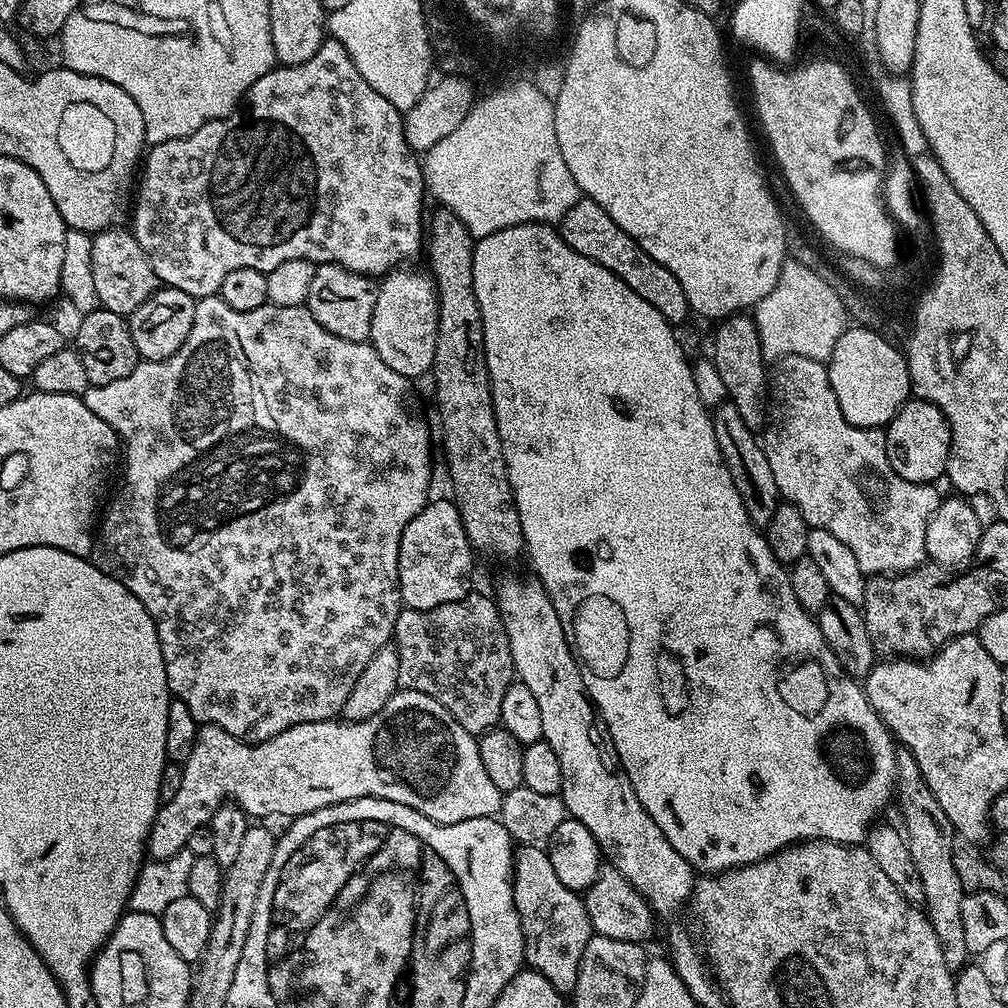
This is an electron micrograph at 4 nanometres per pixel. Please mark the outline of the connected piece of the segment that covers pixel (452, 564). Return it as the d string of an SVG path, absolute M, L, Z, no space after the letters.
M451 499L425 504L406 526L398 550L398 582L403 607L426 610L446 602L460 600L470 591L468 575L472 572L472 543L466 538L464 523Z

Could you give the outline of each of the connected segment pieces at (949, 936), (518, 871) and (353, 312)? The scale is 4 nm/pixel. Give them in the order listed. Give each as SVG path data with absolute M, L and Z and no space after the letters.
M903 746L896 750L894 804L900 807L900 816L904 819L902 831L910 846L910 858L914 858L914 870L918 870L918 878L922 878L922 911L930 926L934 926L946 966L955 974L970 960L966 950L966 929L962 927L962 902L966 893L954 870L954 850L958 847L958 837L946 810L938 806L934 790L926 786L926 778L922 778L922 770L918 770L918 762L914 762L914 754Z
M526 844L515 849L512 861L512 893L514 906L518 910L518 922L522 926L525 965L531 971L542 974L542 978L546 978L546 982L550 982L554 990L571 994L578 982L578 966L582 962L582 954L586 954L586 942L590 942L594 935L581 893L562 886L562 878L558 878L558 870L554 862L550 862L548 852L535 844Z
M321 264L314 274L314 282L310 282L306 307L330 334L350 342L365 342L370 334L370 318L374 318L377 287L377 281L371 276L351 272L337 264Z

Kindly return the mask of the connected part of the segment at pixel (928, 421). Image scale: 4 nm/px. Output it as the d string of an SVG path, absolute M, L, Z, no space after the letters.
M909 399L898 410L898 414L886 426L886 454L890 458L890 466L906 482L931 484L945 475L948 466L948 455L952 445L952 435L948 419L929 400Z

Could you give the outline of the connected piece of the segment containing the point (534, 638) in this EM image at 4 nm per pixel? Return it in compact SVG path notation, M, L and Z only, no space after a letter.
M527 575L502 577L500 585L494 591L494 599L508 635L515 679L525 684L530 694L534 694L534 698L538 698L538 711L542 713L543 740L550 746L550 750L554 750L554 754L558 754L558 766L562 766L559 797L564 802L564 811L571 819L580 820L582 826L586 826L586 830L594 834L607 863L618 869L645 896L657 915L672 916L683 904L685 907L692 895L694 870L688 865L686 858L682 858L682 854L678 854L678 850L674 850L674 846L666 842L666 834L658 830L658 822L654 822L654 818L646 814L642 802L638 802L638 794L634 794L634 786L630 786L630 778L620 764L608 727L596 711L596 705L588 697L580 673L580 662L568 645L564 627L554 610L554 602L550 602L544 584L535 575Z

